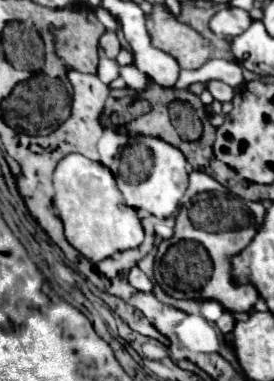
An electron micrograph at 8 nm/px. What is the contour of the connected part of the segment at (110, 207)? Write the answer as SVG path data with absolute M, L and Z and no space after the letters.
M80 153L66 155L54 171L54 189L54 205L64 221L68 243L92 263L114 255L114 251L136 249L144 241L144 229L136 209L124 203L112 171L102 163L90 161Z

